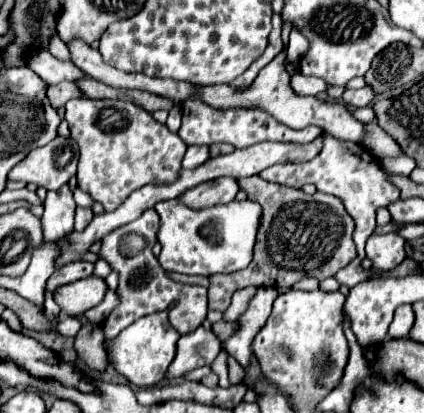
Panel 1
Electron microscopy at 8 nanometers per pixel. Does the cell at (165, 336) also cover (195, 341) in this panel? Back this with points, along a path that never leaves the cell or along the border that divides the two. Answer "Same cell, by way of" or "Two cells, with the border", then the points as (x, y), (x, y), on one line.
Two cells, with the border (167, 378), (167, 373), (170, 364), (173, 362), (173, 359), (175, 358), (177, 343), (178, 340), (181, 338), (181, 335)

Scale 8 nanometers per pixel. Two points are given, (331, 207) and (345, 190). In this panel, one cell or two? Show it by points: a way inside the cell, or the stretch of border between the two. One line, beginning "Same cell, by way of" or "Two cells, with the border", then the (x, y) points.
Two cells, with the border (317, 191), (339, 198), (346, 212), (352, 216), (355, 222), (353, 239), (357, 248), (357, 258), (352, 260), (348, 266), (342, 268), (335, 277)

